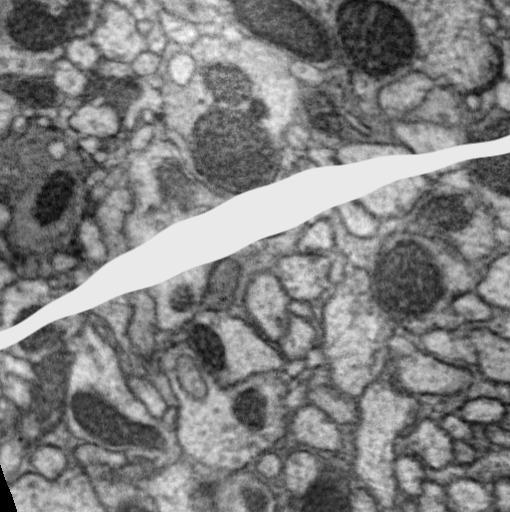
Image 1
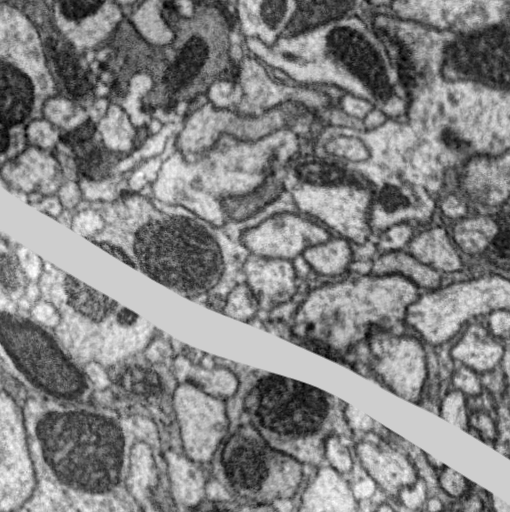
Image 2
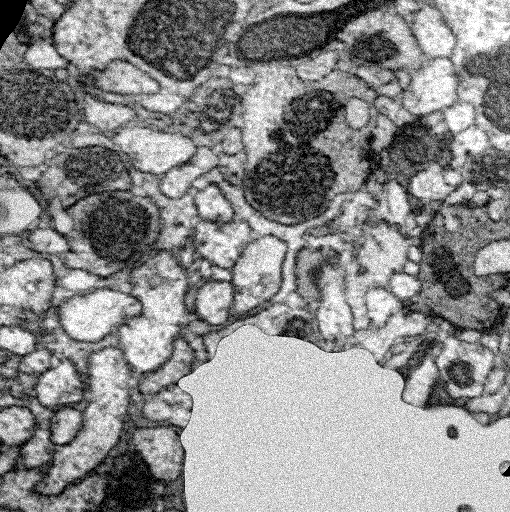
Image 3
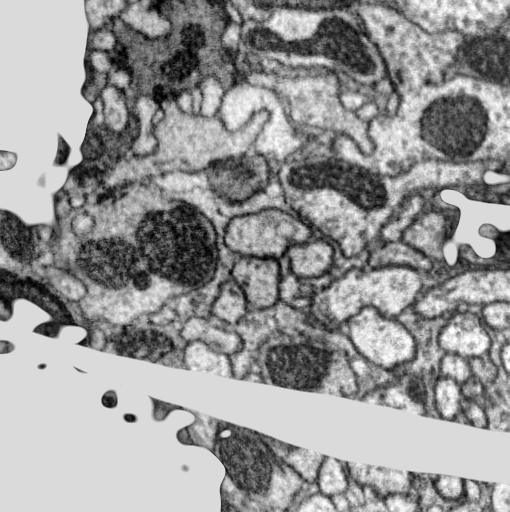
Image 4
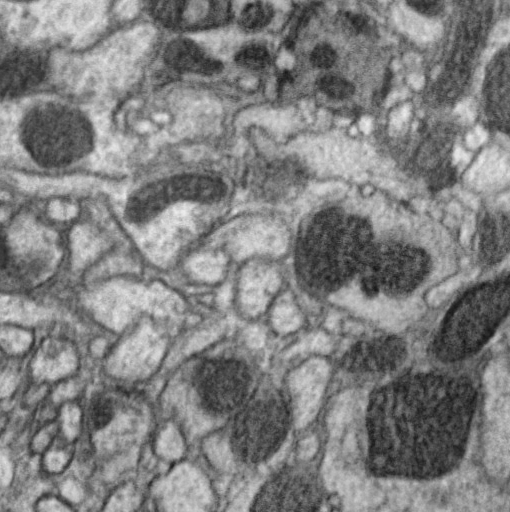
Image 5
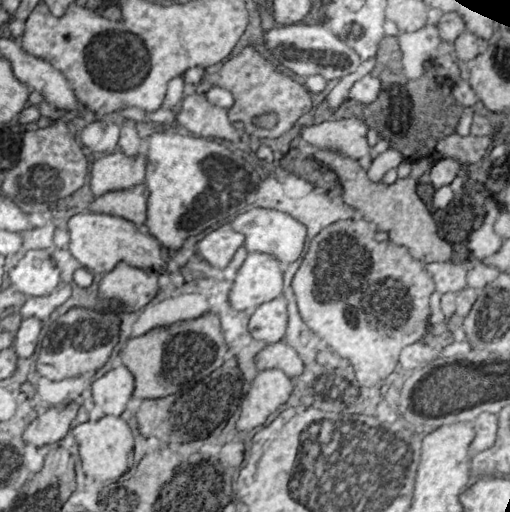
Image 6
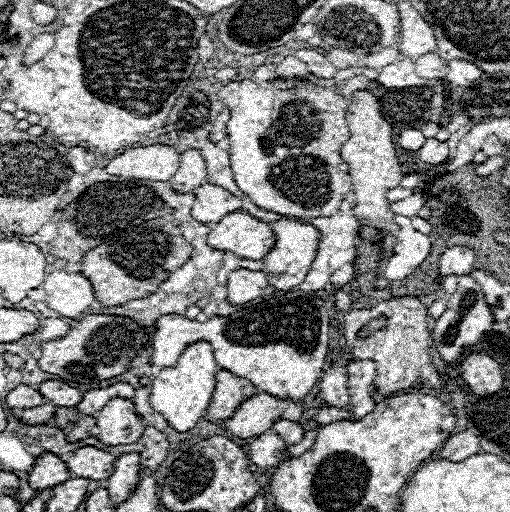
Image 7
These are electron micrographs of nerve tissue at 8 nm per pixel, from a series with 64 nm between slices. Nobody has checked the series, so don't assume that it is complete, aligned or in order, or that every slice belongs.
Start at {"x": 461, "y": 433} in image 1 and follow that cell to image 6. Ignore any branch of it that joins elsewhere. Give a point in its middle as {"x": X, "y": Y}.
{"x": 38, "y": 308}

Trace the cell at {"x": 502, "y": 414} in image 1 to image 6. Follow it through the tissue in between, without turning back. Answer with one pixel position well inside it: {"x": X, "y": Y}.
{"x": 26, "y": 337}

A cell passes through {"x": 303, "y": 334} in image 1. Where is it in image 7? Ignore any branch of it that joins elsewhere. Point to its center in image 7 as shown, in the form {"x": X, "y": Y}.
{"x": 242, "y": 286}

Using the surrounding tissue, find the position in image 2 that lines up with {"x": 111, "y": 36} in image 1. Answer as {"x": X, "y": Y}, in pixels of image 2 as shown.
{"x": 35, "y": 167}

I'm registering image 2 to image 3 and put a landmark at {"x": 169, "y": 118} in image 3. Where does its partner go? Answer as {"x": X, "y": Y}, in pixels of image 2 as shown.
{"x": 161, "y": 420}

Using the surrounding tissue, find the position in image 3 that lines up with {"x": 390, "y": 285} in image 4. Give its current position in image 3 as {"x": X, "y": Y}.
{"x": 153, "y": 350}

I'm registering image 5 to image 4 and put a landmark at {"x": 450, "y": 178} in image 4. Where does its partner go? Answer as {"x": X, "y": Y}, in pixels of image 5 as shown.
{"x": 62, "y": 190}

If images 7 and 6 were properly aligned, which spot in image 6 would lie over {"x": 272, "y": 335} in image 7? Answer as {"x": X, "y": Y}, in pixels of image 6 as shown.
{"x": 199, "y": 196}

